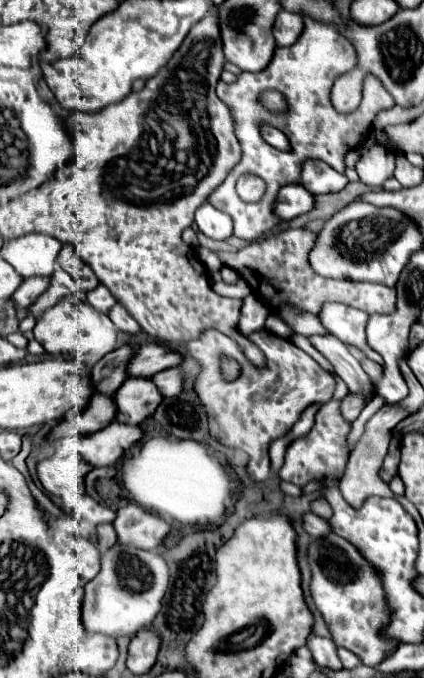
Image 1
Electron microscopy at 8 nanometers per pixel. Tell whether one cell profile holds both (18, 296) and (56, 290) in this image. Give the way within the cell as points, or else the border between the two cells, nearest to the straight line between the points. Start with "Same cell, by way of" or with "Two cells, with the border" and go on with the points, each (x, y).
Two cells, with the border (27, 309), (47, 291), (51, 283), (51, 276)

